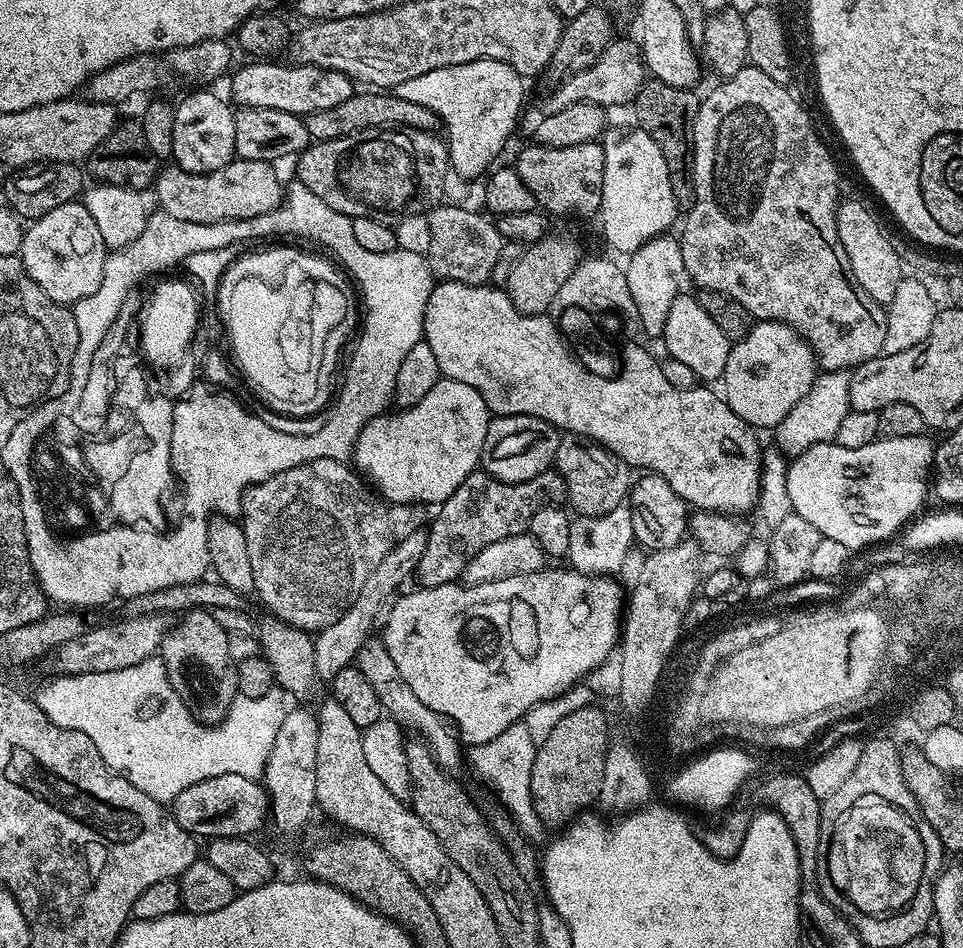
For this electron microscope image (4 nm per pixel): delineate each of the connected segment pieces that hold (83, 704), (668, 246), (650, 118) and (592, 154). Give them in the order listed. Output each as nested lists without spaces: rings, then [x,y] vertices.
[[[149,658],[129,668],[110,670],[102,674],[74,674],[73,676],[56,674],[51,678],[53,680],[46,681],[41,686],[40,693],[35,693],[34,696],[37,706],[46,714],[46,718],[50,722],[54,722],[54,726],[62,726],[86,734],[86,738],[90,738],[90,742],[94,742],[94,746],[98,746],[98,754],[102,754],[108,768],[111,768],[122,778],[134,782],[134,786],[138,786],[138,790],[142,790],[142,794],[150,794],[150,798],[161,802],[171,802],[175,800],[178,794],[182,794],[182,790],[186,790],[186,786],[194,786],[194,782],[202,782],[206,778],[218,778],[218,774],[242,774],[251,780],[263,777],[264,767],[270,758],[270,750],[274,750],[274,738],[278,738],[278,726],[282,726],[282,718],[286,711],[285,697],[282,695],[281,689],[274,686],[266,694],[262,694],[262,698],[246,698],[237,695],[236,701],[230,706],[230,710],[219,724],[211,726],[202,724],[192,715],[192,711],[184,705],[184,700],[174,690],[174,686],[170,686],[166,666],[164,661],[159,658]]]
[[[670,234],[656,236],[631,253],[627,260],[628,264],[624,266],[627,286],[633,295],[634,306],[638,307],[641,331],[656,338],[661,337],[666,315],[670,312],[674,298],[681,293],[680,286],[686,276],[679,239]]]
[[[655,78],[645,79],[644,85],[638,90],[634,101],[636,108],[635,123],[654,142],[658,142],[658,150],[662,150],[662,158],[666,158],[666,166],[672,175],[672,189],[677,205],[691,205],[692,181],[690,179],[690,137],[692,134],[692,119],[700,105],[698,96],[692,88],[670,86],[670,82],[662,82]]]
[[[535,142],[529,144],[529,148],[524,148],[517,154],[514,167],[516,173],[522,178],[522,182],[526,182],[526,186],[530,186],[530,194],[534,194],[537,205],[553,217],[555,217],[554,215],[595,217],[600,211],[600,203],[602,202],[603,143],[593,142],[582,146],[558,146],[557,148],[542,146]]]

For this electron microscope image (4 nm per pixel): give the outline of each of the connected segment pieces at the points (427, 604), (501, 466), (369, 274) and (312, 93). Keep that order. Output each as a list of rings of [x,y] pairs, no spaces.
[[[548,566],[538,572],[516,575],[514,578],[491,580],[481,584],[453,582],[433,588],[417,587],[416,592],[405,591],[391,601],[386,612],[386,619],[383,621],[385,624],[382,643],[386,646],[390,658],[394,658],[394,666],[398,666],[398,674],[402,674],[406,686],[410,686],[410,690],[414,690],[416,697],[424,705],[430,706],[430,710],[434,710],[449,721],[465,745],[490,742],[511,724],[523,721],[524,713],[529,712],[538,702],[561,696],[567,688],[581,683],[589,672],[613,655],[622,635],[622,596],[620,600],[620,588],[614,581],[616,580],[611,575],[588,575],[568,566],[564,568]]]
[[[497,416],[488,422],[486,442],[482,442],[479,467],[502,482],[526,482],[538,478],[556,463],[561,433],[550,422],[533,416]]]
[[[292,182],[289,188],[287,185],[280,205],[266,214],[258,214],[258,218],[203,224],[182,222],[182,218],[168,216],[159,210],[153,211],[146,222],[146,230],[142,230],[142,234],[138,234],[130,246],[115,249],[105,259],[98,290],[94,290],[90,298],[82,298],[74,305],[76,316],[108,316],[108,300],[126,298],[139,280],[155,272],[164,272],[175,264],[183,265],[189,256],[199,252],[232,248],[236,246],[236,236],[242,237],[245,242],[260,240],[263,236],[315,242],[319,236],[330,236],[332,242],[346,242],[346,254],[354,254],[354,274],[358,274],[357,280],[364,280],[358,295],[366,298],[366,310],[370,310],[370,314],[366,314],[361,352],[357,352],[352,372],[348,372],[348,384],[344,384],[340,408],[336,408],[332,424],[328,424],[320,436],[312,436],[312,440],[292,440],[292,436],[276,436],[276,432],[264,431],[264,456],[248,456],[248,464],[252,464],[252,468],[248,468],[248,476],[260,476],[265,480],[318,458],[347,461],[356,451],[362,426],[375,416],[383,416],[393,403],[394,378],[398,378],[398,366],[402,366],[402,358],[406,358],[408,351],[421,343],[424,334],[426,302],[434,287],[434,277],[423,255],[401,250],[374,254],[358,246],[354,239],[352,217],[338,210],[330,210],[330,206],[326,206],[318,194],[306,190],[304,184]]]
[[[248,62],[232,76],[232,96],[241,108],[286,110],[286,114],[308,117],[318,110],[339,106],[354,93],[354,81],[346,74],[309,64],[276,64],[280,62]]]

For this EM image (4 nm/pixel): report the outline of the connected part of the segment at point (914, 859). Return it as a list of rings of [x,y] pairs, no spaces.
[[[882,798],[870,806],[855,808],[850,805],[834,821],[830,832],[832,840],[828,844],[828,873],[836,889],[862,914],[891,920],[910,910],[910,902],[914,902],[914,894],[918,894],[918,885],[928,869],[928,855],[922,854],[922,846],[910,826],[910,820],[900,818],[892,808],[886,808],[886,802],[882,806]]]

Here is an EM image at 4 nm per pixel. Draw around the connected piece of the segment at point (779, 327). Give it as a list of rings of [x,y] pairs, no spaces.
[[[761,320],[741,340],[732,344],[722,377],[722,395],[730,410],[753,429],[775,429],[794,410],[794,406],[810,390],[818,375],[816,355],[812,347],[790,326],[777,320]]]

